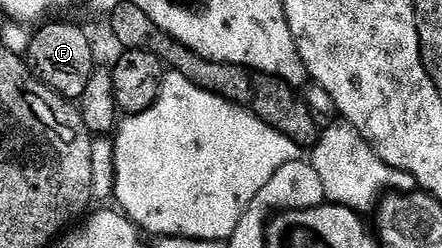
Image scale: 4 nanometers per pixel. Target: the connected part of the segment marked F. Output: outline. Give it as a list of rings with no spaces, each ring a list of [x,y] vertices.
[[[49,22],[38,28],[43,30],[33,31],[30,46],[24,55],[26,63],[48,89],[64,99],[81,100],[84,88],[88,88],[88,80],[92,80],[96,69],[94,46],[80,27],[73,26],[70,22]]]

